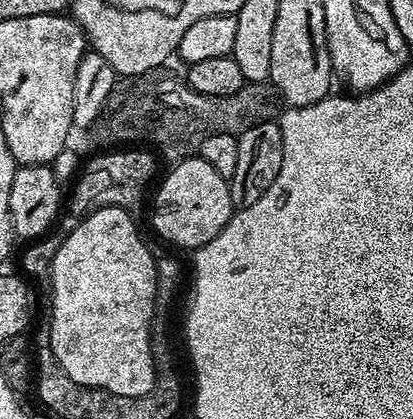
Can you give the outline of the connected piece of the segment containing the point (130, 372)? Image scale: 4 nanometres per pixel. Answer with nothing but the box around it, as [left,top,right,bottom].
[48,207,157,397]

